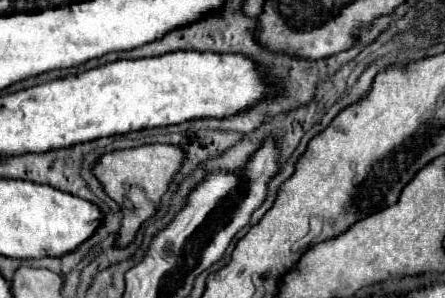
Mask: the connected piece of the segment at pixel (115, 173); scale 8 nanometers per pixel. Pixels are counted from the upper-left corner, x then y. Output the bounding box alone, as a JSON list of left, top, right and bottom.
[91,145,181,247]

